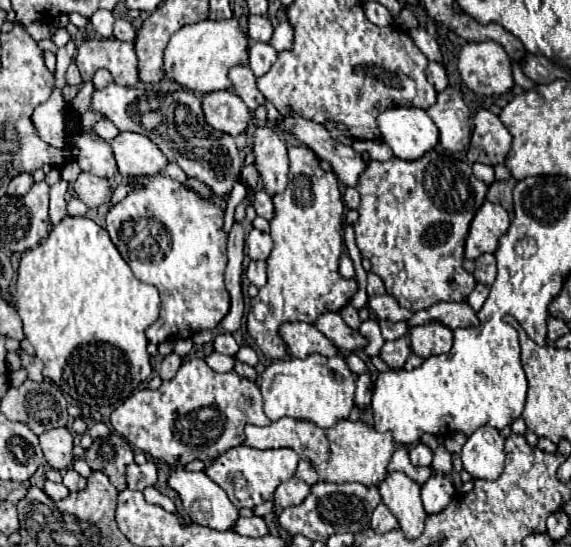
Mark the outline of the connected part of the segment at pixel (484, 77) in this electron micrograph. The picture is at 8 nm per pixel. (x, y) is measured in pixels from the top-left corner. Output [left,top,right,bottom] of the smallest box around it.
[458,41,512,95]

